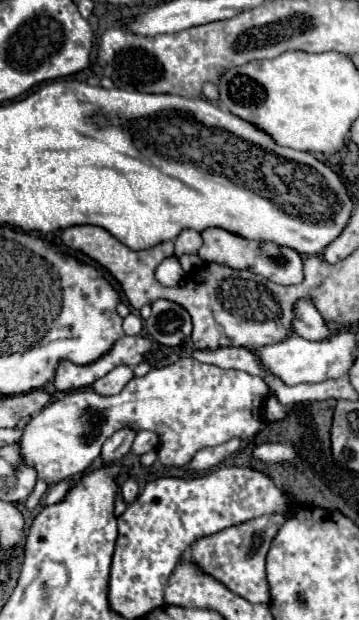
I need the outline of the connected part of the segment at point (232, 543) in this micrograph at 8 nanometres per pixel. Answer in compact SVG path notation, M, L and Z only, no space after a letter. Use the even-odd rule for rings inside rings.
M272 513L272 517L256 517L244 521L244 525L232 525L232 529L222 529L212 537L200 537L190 547L190 559L196 561L208 575L222 581L230 591L248 599L250 603L268 603L270 591L264 571L264 559L278 527L286 521L286 513Z

